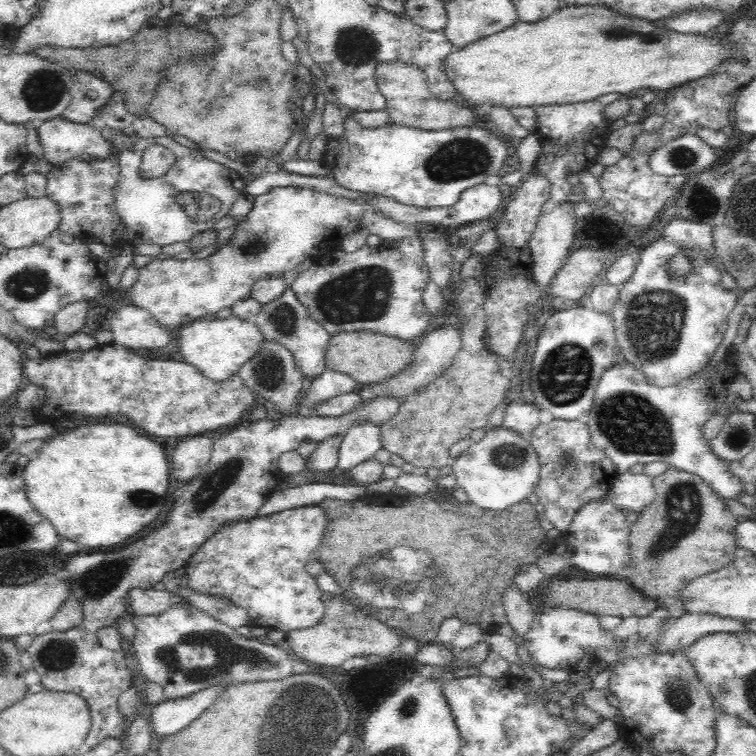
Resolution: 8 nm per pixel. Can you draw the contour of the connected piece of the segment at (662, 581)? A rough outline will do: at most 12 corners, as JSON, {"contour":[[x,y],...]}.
{"contour":[[670,468],[629,525],[627,576],[654,601],[731,564],[737,521]]}

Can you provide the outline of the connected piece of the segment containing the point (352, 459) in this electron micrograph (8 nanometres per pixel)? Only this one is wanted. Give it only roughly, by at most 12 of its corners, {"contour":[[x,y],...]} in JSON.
{"contour":[[356,424],[342,435],[337,460],[352,470],[381,449],[379,427]]}

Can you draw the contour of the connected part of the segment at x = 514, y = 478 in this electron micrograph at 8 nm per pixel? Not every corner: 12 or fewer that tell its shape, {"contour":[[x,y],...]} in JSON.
{"contour":[[486,429],[450,461],[469,502],[501,511],[533,493],[529,439]]}

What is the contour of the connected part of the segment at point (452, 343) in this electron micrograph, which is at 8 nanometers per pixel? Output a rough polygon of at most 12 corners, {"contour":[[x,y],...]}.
{"contour":[[459,326],[423,335],[398,374],[358,392],[412,394],[432,382],[460,348]]}

